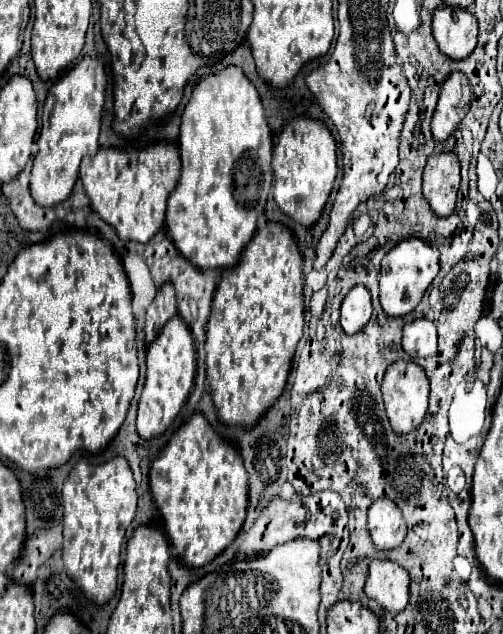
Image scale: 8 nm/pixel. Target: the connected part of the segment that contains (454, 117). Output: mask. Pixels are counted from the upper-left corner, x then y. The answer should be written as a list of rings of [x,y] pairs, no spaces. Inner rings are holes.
[[[462,71],[450,73],[440,89],[438,105],[432,117],[434,139],[444,141],[462,123],[472,101],[472,85]]]

